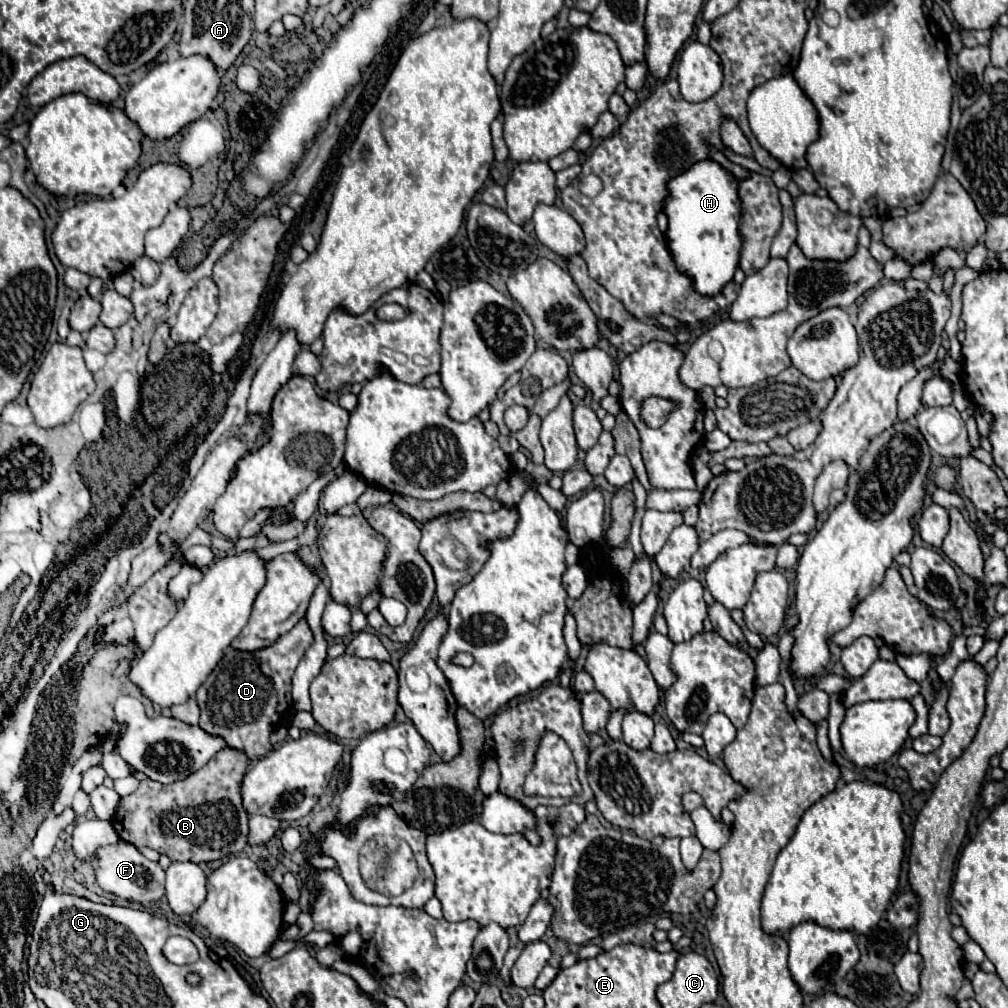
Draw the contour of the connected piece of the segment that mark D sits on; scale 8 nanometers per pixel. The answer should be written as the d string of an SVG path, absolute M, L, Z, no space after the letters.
M304 618L270 648L252 654L234 652L228 648L216 670L210 672L206 682L196 692L200 706L200 728L212 736L224 738L228 748L244 752L250 762L262 758L270 750L268 736L274 724L292 706L290 680L310 644L312 632Z

